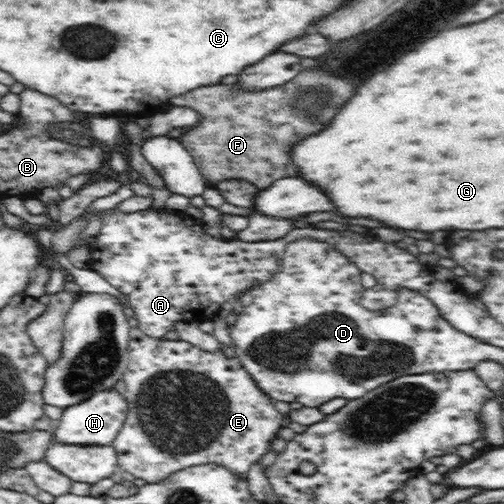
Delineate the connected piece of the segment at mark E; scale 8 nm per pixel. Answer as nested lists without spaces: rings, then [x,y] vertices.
[[[138,326],[130,327],[130,340],[128,341],[128,351],[130,362],[126,367],[125,373],[121,380],[125,384],[124,397],[128,402],[129,409],[126,411],[125,421],[122,423],[121,429],[111,442],[111,446],[117,453],[117,466],[122,470],[130,472],[136,478],[142,478],[146,482],[154,482],[165,480],[169,474],[176,473],[177,470],[185,469],[187,466],[204,465],[204,464],[218,464],[230,469],[232,473],[238,473],[238,476],[246,477],[248,469],[253,462],[256,462],[268,448],[270,448],[270,440],[276,436],[278,428],[282,426],[282,416],[280,412],[274,410],[272,406],[272,398],[264,394],[260,390],[253,378],[245,371],[244,367],[238,360],[228,360],[224,358],[220,352],[200,350],[197,346],[182,339],[157,339],[145,335]]]

